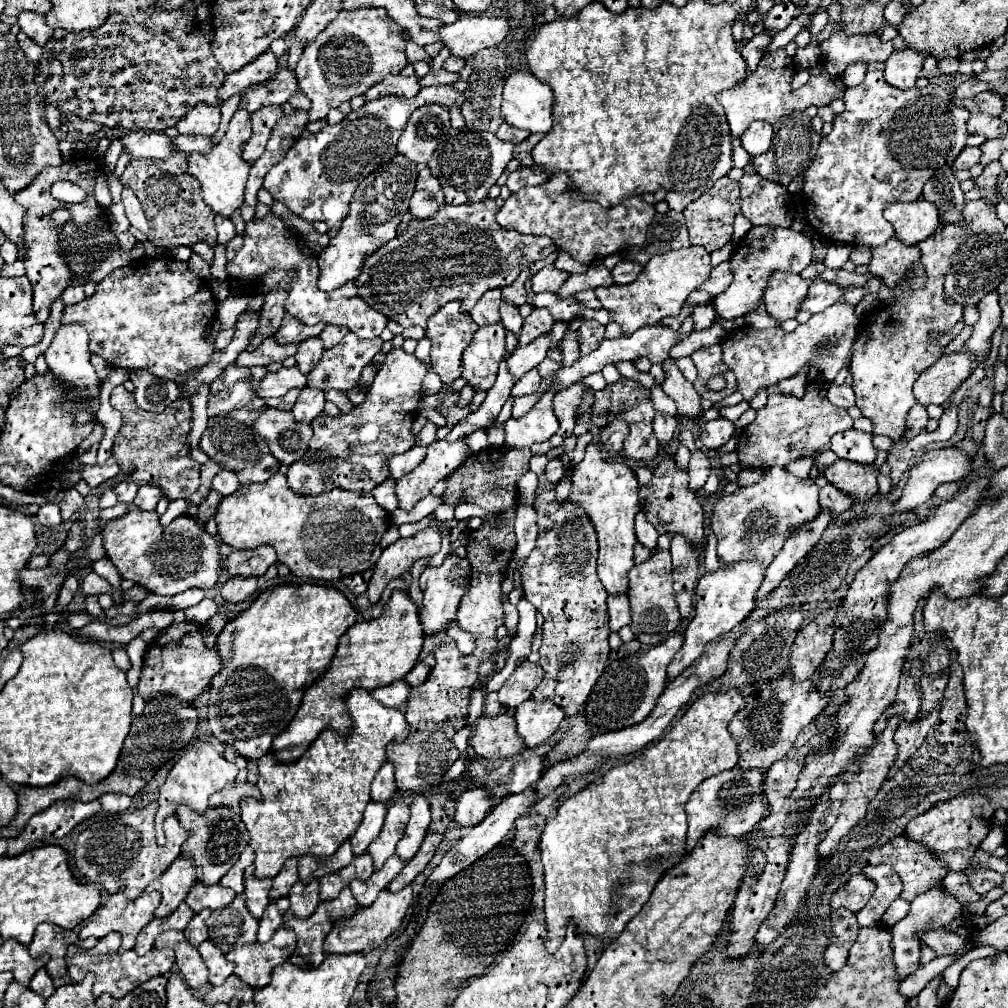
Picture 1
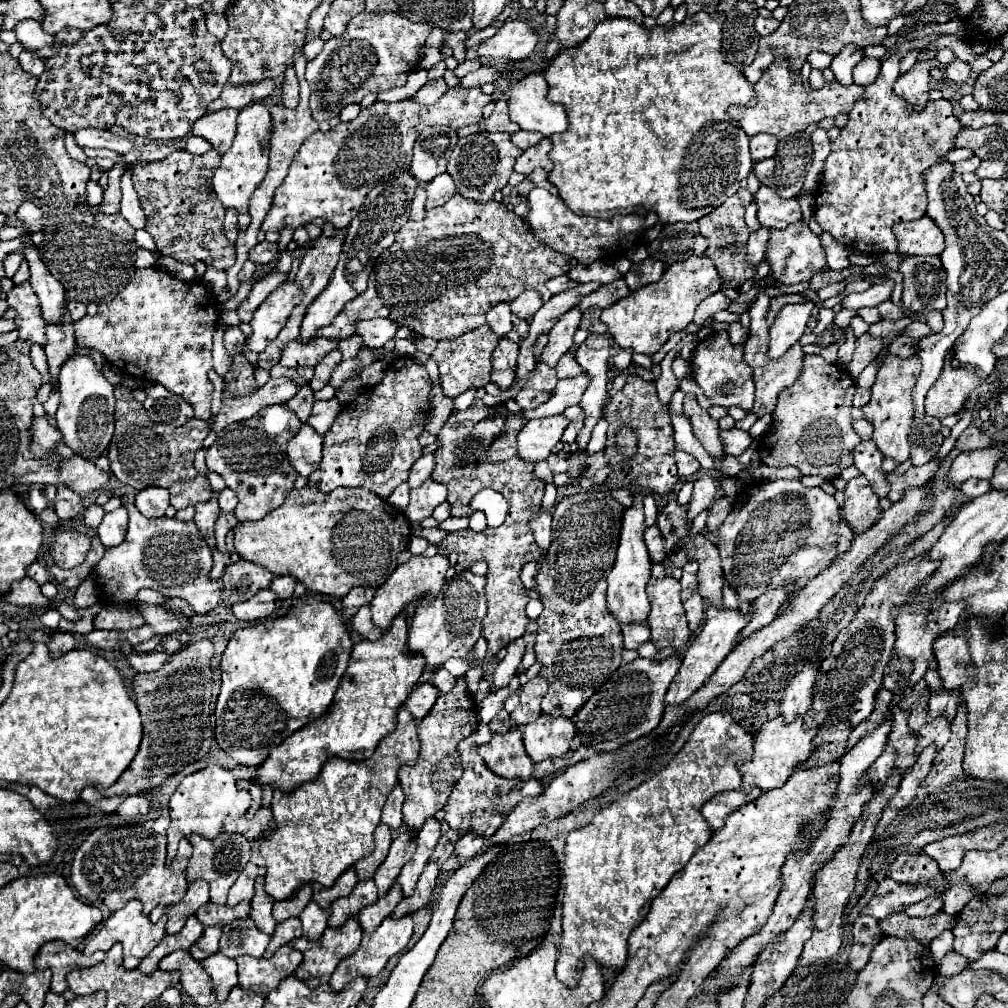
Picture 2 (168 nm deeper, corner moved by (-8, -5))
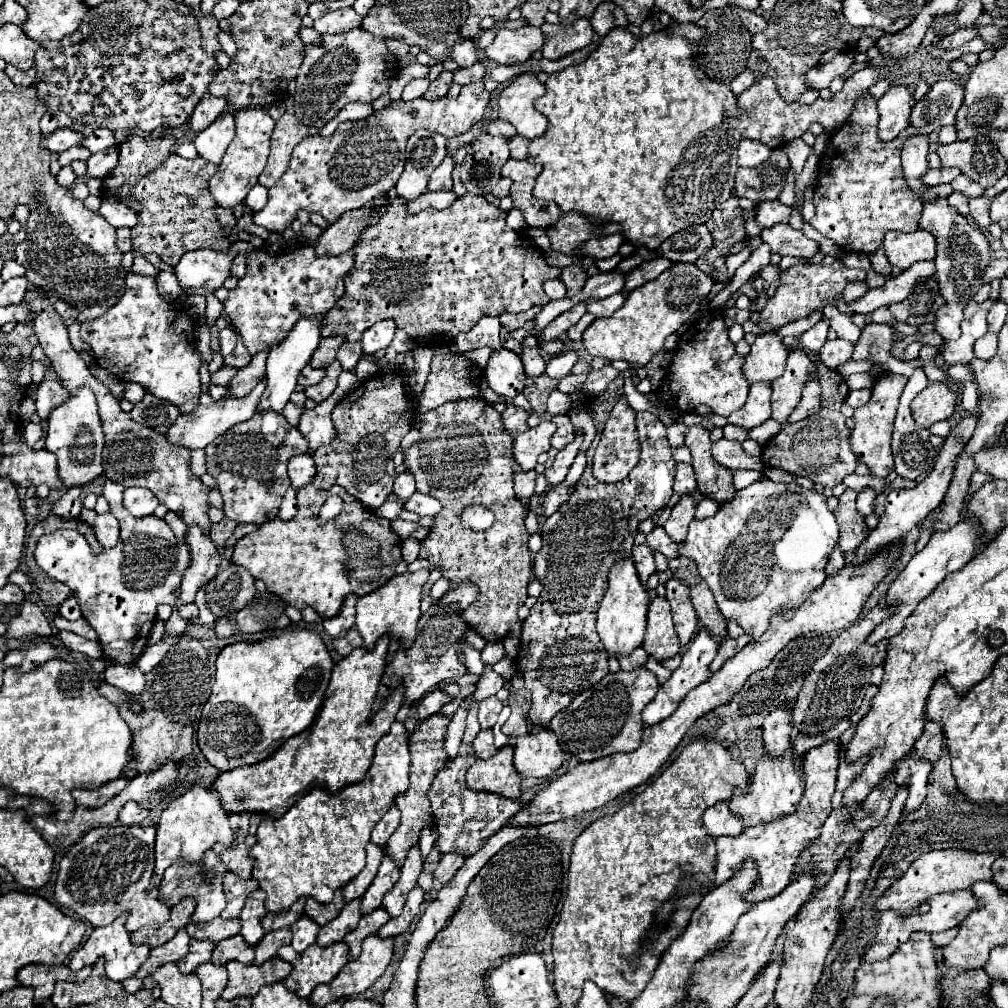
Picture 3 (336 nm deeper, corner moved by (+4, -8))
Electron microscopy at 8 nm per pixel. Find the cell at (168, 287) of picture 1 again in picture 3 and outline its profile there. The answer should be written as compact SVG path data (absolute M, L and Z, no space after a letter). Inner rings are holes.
M128 271L126 291L120 301L100 319L82 323L80 335L92 347L96 363L122 381L140 383L154 397L174 403L182 413L198 407L198 347L194 319L188 311L166 303L156 289L154 277L132 275Z

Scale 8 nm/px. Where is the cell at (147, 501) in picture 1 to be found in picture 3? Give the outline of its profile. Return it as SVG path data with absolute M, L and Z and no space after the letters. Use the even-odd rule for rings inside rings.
M130 487L130 489L124 491L124 507L134 517L146 517L146 515L152 515L154 513L154 509L158 507L158 499L148 489Z

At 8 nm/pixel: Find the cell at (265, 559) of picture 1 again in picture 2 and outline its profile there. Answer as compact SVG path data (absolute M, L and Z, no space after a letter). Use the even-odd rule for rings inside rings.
M238 560L230 566L226 566L222 582L224 582L224 596L222 602L226 606L232 606L236 602L244 602L250 596L254 596L260 588L268 588L274 574L258 564L252 564L248 560Z

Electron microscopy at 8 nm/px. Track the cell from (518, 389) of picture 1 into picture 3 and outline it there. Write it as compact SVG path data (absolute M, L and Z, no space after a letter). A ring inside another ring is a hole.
M508 405L506 411L502 413L502 423L504 423L504 431L512 433L512 437L516 437L518 433L526 431L528 425L526 425L526 419L528 419L528 413L516 405Z

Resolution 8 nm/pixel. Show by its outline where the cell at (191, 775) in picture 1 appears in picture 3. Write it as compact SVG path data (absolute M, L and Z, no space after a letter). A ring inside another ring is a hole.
M194 785L188 793L172 801L166 811L162 811L156 833L156 867L154 867L152 887L160 885L164 871L178 859L186 863L200 863L204 859L204 853L212 849L214 843L222 843L230 847L234 845L234 841L236 841L236 833L228 823L228 815L224 815L220 807L220 797L212 789Z

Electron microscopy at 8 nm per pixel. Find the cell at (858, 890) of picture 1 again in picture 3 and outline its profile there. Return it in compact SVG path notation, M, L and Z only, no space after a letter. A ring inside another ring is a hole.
M946 849L946 851L930 851L920 855L910 869L892 883L888 893L876 903L878 911L884 909L894 909L900 915L906 915L908 911L916 909L920 903L928 899L928 895L936 893L950 893L950 891L960 891L960 889L970 889L972 883L976 881L990 881L992 873L990 867L1000 855L992 853L968 853L968 851L956 851L956 849Z

